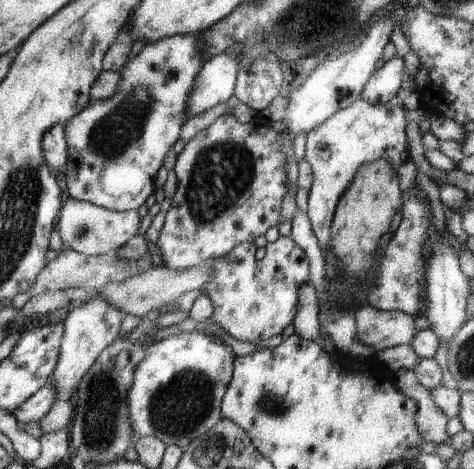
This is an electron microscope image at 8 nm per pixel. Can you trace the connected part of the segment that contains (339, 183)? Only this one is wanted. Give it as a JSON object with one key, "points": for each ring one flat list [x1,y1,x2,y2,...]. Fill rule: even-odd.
{"points":[[397,94,386,104,373,105,364,99,355,100,349,107,335,112,329,119,307,132,305,158,313,172,313,181,308,190,307,215,324,253,331,248,331,222,338,210,339,200,355,180,359,168,376,159,387,160,393,169,398,169,404,162,404,156,400,154,408,150,408,142,402,100,404,94],[322,152,328,154,326,160,322,160]]}

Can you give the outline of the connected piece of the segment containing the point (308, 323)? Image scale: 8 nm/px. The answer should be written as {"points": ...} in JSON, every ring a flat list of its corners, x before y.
{"points":[[311,280,300,287,300,296,298,296,298,306,294,317,295,333,303,337,304,340,320,340,321,331,318,321,318,294,316,287]]}

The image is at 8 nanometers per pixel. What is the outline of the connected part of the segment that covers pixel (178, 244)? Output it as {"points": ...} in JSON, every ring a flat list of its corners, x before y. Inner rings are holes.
{"points":[[224,113,218,117,212,124,202,131,198,132,195,138,185,144,184,149,177,154,176,163,173,171,177,176,177,187,175,193,171,196,171,207,166,212,164,225,160,231,158,242,156,245,160,248,158,256,163,258,164,266,171,269,189,269,198,266,200,263,208,259,219,259,226,256,234,250,236,245,240,243,249,243,253,245,254,240,264,237,268,228,279,224,281,204,288,189,287,167,286,163,289,158,281,151,278,144,279,132,271,126,264,124,254,124,251,120,248,123,240,123,232,114]]}

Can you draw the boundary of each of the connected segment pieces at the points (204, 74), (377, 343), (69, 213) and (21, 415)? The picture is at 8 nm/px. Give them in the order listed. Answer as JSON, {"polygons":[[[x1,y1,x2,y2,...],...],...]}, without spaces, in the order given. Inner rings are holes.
{"polygons":[[[233,49,204,62,202,70,195,78,191,95,188,96,187,116,196,116,210,110,212,106,227,102,235,94,240,64,235,59]],[[364,306,355,313,358,340,376,354,390,347,408,345,417,333,414,319,402,311]],[[68,197,60,209,59,223,56,226,66,248,96,257,96,254,108,254,119,250,134,238,140,226,140,216,138,211,111,211,88,201]],[[48,382,26,403,11,412,13,414,11,420,22,426,22,423,28,424,28,422,38,422,43,419,54,406,55,400,60,398,56,392,55,385]]]}

